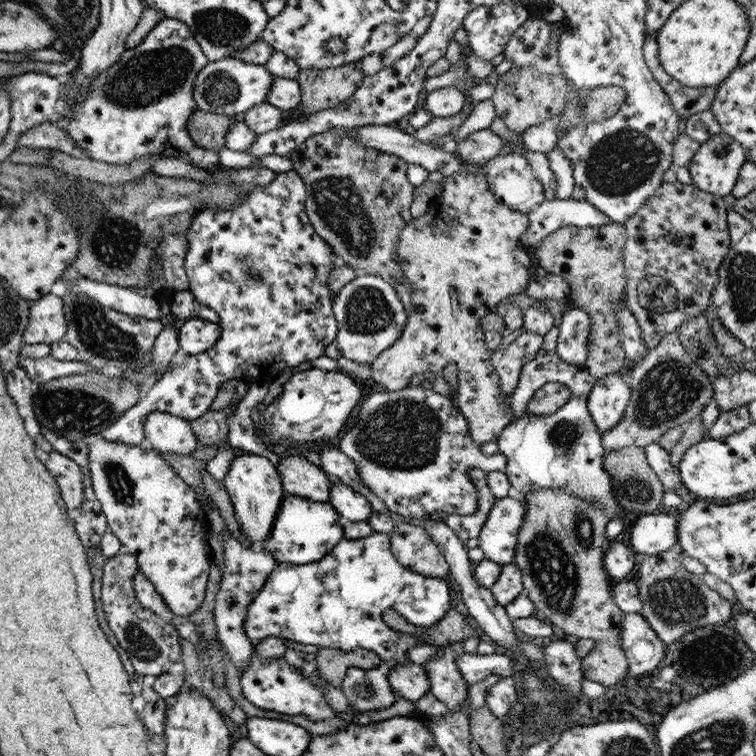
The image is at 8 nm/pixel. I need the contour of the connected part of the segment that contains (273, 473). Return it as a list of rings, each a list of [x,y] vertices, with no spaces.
[[[238,451],[231,459],[222,482],[233,507],[235,520],[241,526],[241,532],[251,544],[260,548],[260,543],[269,538],[277,508],[284,496],[275,465],[263,456]]]

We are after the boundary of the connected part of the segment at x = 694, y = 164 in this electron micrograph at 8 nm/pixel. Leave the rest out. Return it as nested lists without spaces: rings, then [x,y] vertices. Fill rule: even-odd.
[[[719,132],[700,143],[686,167],[699,190],[722,197],[730,194],[742,163],[745,152],[741,145]]]

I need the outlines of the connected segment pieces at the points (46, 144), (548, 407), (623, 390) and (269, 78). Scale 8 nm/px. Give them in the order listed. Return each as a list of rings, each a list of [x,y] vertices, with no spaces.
[[[55,122],[39,123],[17,137],[17,146],[25,148],[49,148],[77,158],[89,158],[81,148],[77,148]]]
[[[546,382],[533,392],[527,401],[527,415],[548,416],[554,413],[569,398],[569,390],[559,382]]]
[[[621,371],[597,377],[587,396],[587,408],[599,433],[612,430],[630,400],[630,387]]]
[[[233,56],[223,57],[221,60],[206,62],[197,72],[191,92],[197,109],[213,115],[230,115],[239,118],[253,105],[265,102],[265,96],[273,80],[274,77],[264,65],[246,63]]]

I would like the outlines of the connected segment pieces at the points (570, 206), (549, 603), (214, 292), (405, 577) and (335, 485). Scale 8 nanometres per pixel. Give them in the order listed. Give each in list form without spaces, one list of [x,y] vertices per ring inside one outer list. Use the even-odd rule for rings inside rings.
[[[574,198],[544,200],[529,213],[525,214],[529,225],[519,237],[519,245],[529,245],[529,255],[532,256],[535,248],[545,236],[562,226],[579,226],[579,228],[593,228],[611,222],[607,216],[601,214],[589,202]]]
[[[565,486],[537,488],[518,496],[523,499],[526,510],[523,524],[517,532],[513,564],[521,572],[522,586],[527,596],[550,625],[559,626],[565,634],[595,640],[595,645],[591,647],[580,665],[583,678],[598,682],[605,688],[615,685],[624,678],[628,662],[619,641],[621,620],[625,614],[611,598],[609,593],[611,581],[604,572],[602,564],[607,514],[597,506],[569,494]]]
[[[217,164],[217,166],[213,166],[213,168],[203,168],[203,170],[209,174],[209,178],[199,183],[205,183],[205,185],[211,183],[233,185],[233,187],[241,193],[241,202],[239,202],[239,204],[233,204],[231,208],[227,209],[209,206],[209,204],[201,206],[201,210],[197,210],[197,212],[193,214],[193,220],[191,220],[191,224],[189,224],[186,229],[185,239],[187,239],[187,252],[185,252],[183,258],[184,273],[186,274],[188,281],[188,291],[195,297],[195,300],[199,304],[215,311],[215,314],[219,316],[220,322],[218,326],[220,327],[220,334],[218,342],[215,342],[212,348],[209,348],[200,354],[183,355],[180,362],[171,366],[169,371],[165,371],[163,375],[157,378],[156,382],[153,382],[148,388],[144,389],[143,396],[139,397],[133,406],[130,406],[125,412],[122,412],[121,416],[119,416],[113,424],[100,433],[103,439],[107,439],[107,441],[126,445],[138,445],[139,442],[141,442],[141,438],[144,437],[144,417],[147,416],[147,414],[150,414],[149,412],[165,412],[164,414],[169,414],[185,421],[197,420],[202,414],[201,412],[210,410],[209,406],[211,406],[213,398],[215,398],[215,394],[217,394],[217,390],[223,386],[223,382],[235,380],[235,383],[237,383],[244,379],[270,380],[273,376],[277,376],[277,374],[281,373],[282,369],[297,367],[304,361],[311,362],[315,358],[322,356],[325,348],[329,344],[332,344],[335,340],[335,336],[337,336],[337,324],[335,323],[332,312],[332,303],[336,294],[332,294],[331,290],[329,290],[327,276],[329,276],[329,270],[333,270],[336,263],[339,263],[339,260],[337,256],[335,256],[335,253],[333,253],[333,249],[329,248],[327,242],[321,239],[313,230],[313,227],[309,225],[309,219],[307,219],[307,215],[305,215],[304,211],[305,185],[303,185],[300,176],[295,170],[279,172],[275,174],[271,182],[259,186],[243,181],[237,182],[230,180],[228,175],[222,174],[220,170],[222,167],[221,164]]]
[[[373,531],[369,536],[359,539],[341,539],[328,553],[325,553],[325,556],[313,563],[277,564],[269,572],[269,576],[266,576],[265,582],[261,584],[261,590],[253,596],[253,600],[249,600],[241,628],[254,646],[267,636],[279,636],[299,644],[311,644],[318,648],[333,648],[343,652],[355,650],[355,648],[373,651],[379,658],[377,666],[370,669],[349,667],[343,675],[342,684],[339,685],[339,690],[347,698],[351,711],[369,713],[387,708],[398,699],[387,683],[387,674],[395,664],[410,662],[407,659],[407,650],[419,644],[419,635],[395,631],[383,622],[382,612],[387,608],[393,608],[397,611],[397,616],[401,616],[401,620],[417,628],[433,630],[433,626],[443,618],[443,614],[451,609],[449,586],[443,577],[423,576],[398,564],[391,554],[388,534]],[[357,683],[363,683],[369,689],[369,696],[357,698],[357,694],[353,694],[355,689],[353,685]]]
[[[329,481],[328,503],[339,514],[342,521],[363,522],[371,514],[369,502],[351,487],[337,481]]]

